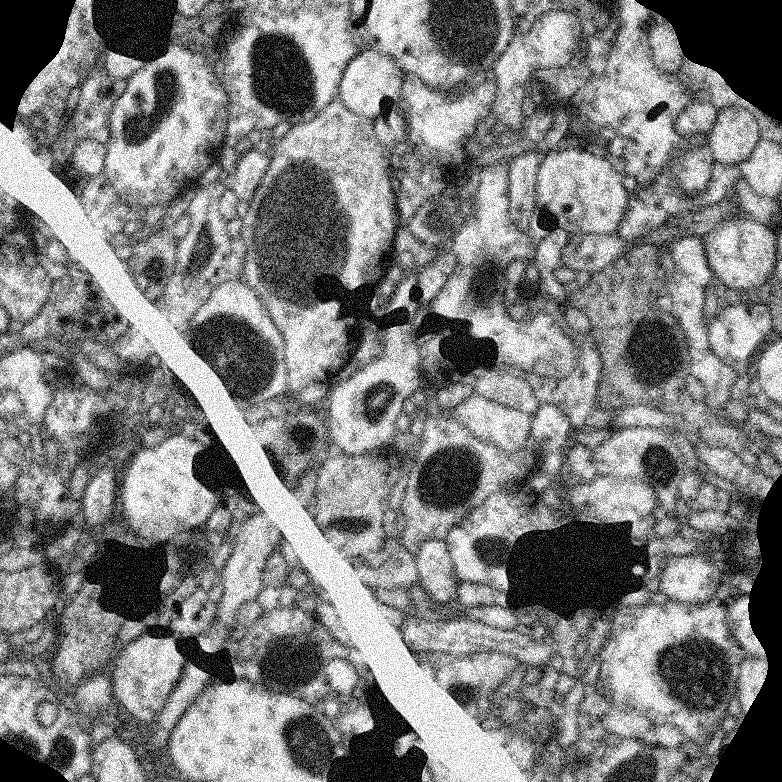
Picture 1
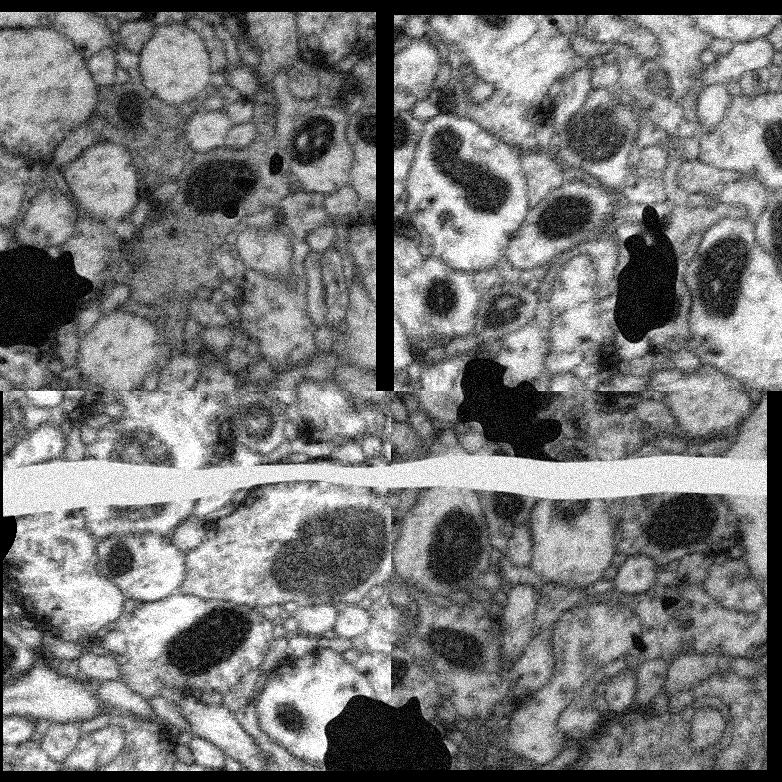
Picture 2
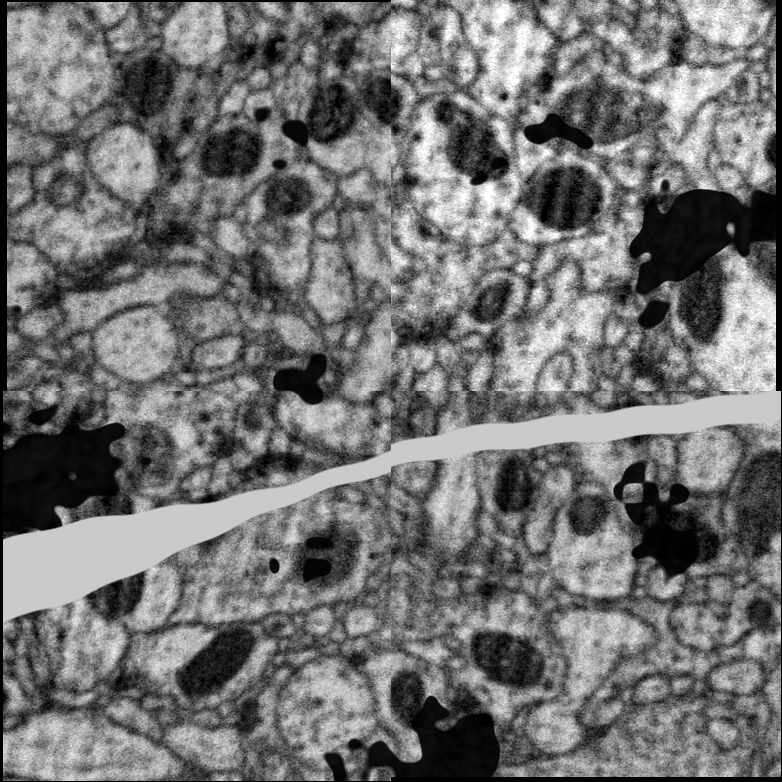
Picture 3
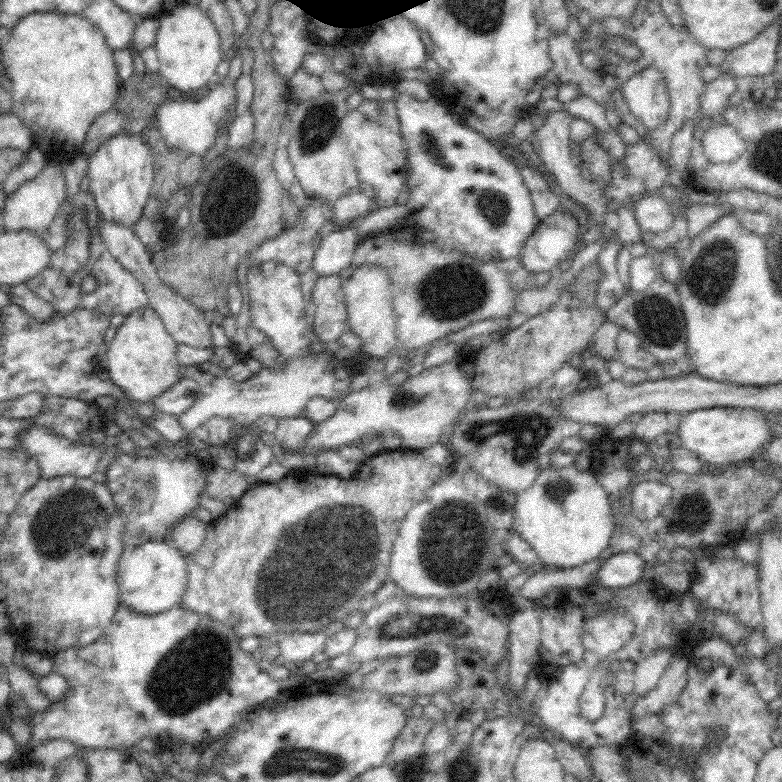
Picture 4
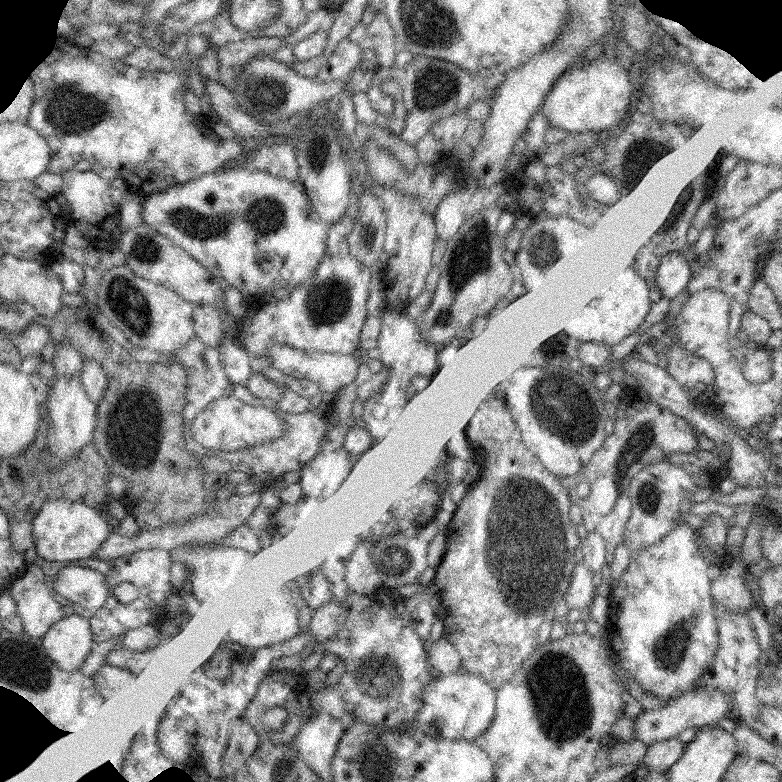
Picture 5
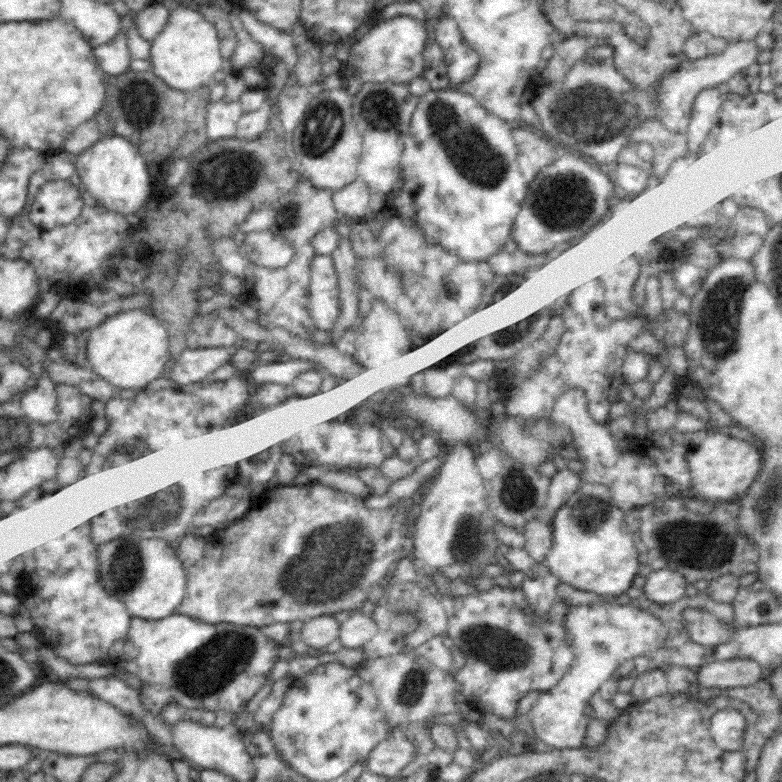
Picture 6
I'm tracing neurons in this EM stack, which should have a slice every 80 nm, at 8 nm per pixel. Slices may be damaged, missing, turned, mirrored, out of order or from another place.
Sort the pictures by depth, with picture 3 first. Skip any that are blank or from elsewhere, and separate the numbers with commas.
3, 6, 2, 5, 4, 1

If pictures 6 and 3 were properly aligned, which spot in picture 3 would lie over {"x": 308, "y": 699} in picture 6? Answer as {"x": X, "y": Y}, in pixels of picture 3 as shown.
{"x": 307, "y": 693}

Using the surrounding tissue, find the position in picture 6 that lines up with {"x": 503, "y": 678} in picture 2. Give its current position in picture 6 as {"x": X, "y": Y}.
{"x": 530, "y": 668}

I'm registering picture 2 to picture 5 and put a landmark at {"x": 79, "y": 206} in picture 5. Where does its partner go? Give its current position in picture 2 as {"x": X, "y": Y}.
{"x": 398, "y": 62}

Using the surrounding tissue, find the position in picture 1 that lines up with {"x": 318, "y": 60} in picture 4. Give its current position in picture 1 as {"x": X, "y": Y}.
{"x": 712, "y": 496}

